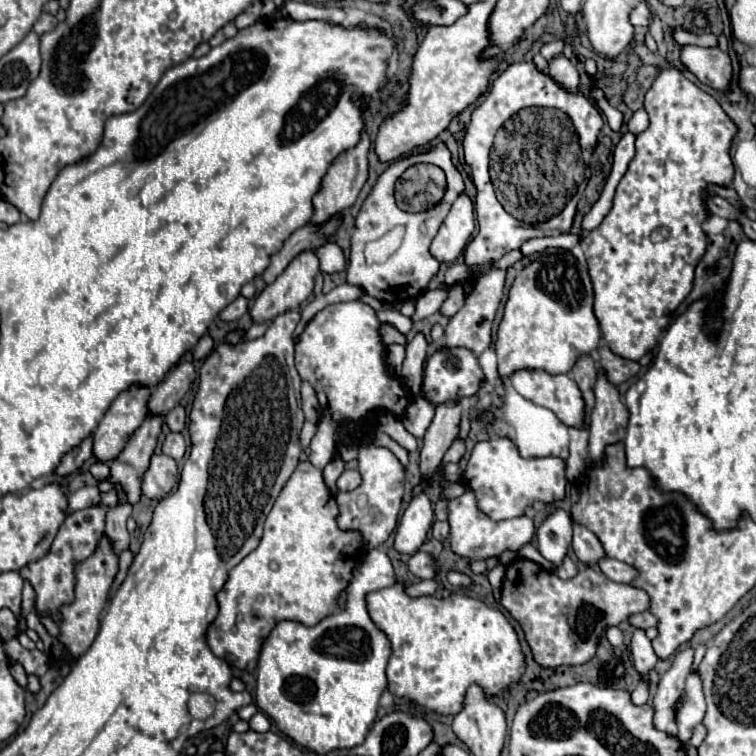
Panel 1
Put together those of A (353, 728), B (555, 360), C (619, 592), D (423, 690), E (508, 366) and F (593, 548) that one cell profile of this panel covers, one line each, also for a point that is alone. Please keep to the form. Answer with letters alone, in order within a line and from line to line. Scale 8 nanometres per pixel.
A
B E
C
D
F

